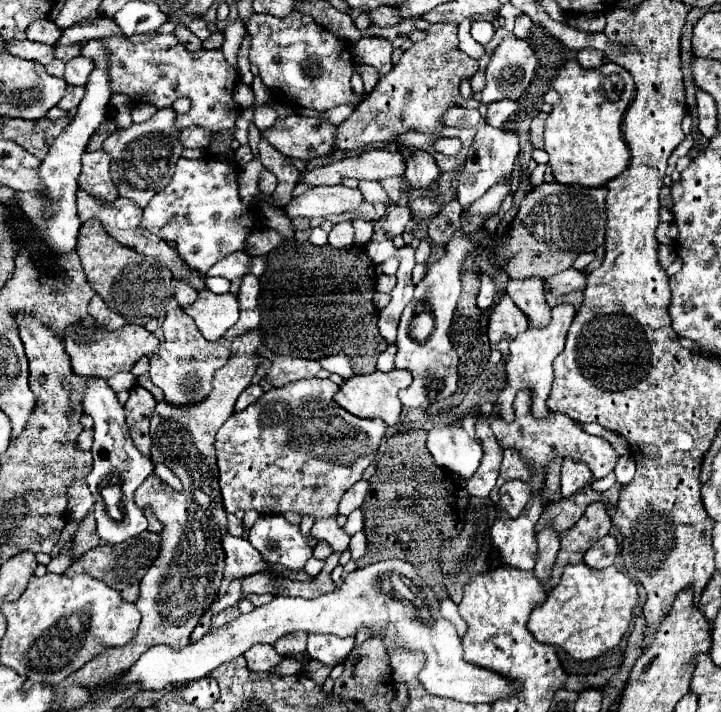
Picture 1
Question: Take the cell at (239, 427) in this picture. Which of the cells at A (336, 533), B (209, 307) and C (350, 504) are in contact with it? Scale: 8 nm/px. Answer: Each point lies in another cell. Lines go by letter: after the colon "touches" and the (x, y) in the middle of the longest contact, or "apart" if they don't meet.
A: touches (325, 516)
B: apart
C: touches (343, 494)

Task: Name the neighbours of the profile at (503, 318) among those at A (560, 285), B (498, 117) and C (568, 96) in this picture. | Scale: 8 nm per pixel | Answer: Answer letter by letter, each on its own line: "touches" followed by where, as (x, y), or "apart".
A: apart
B: apart
C: apart

